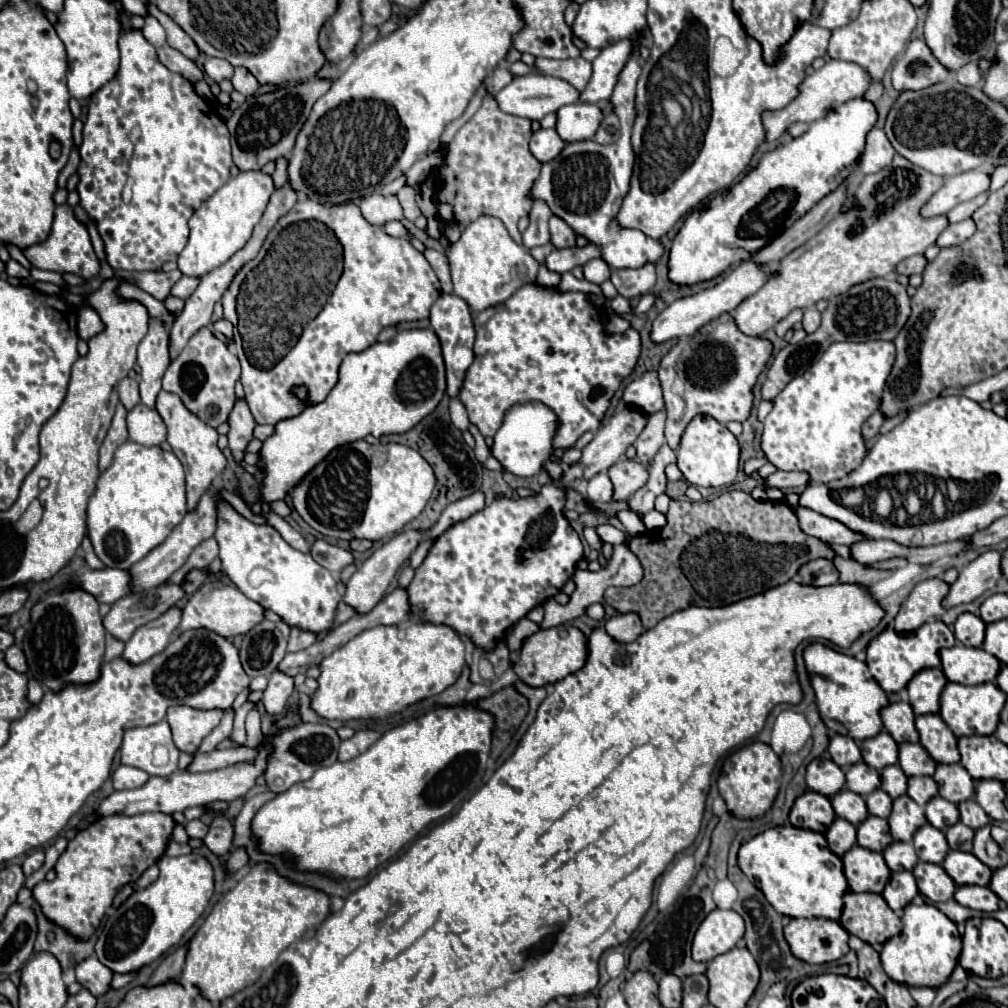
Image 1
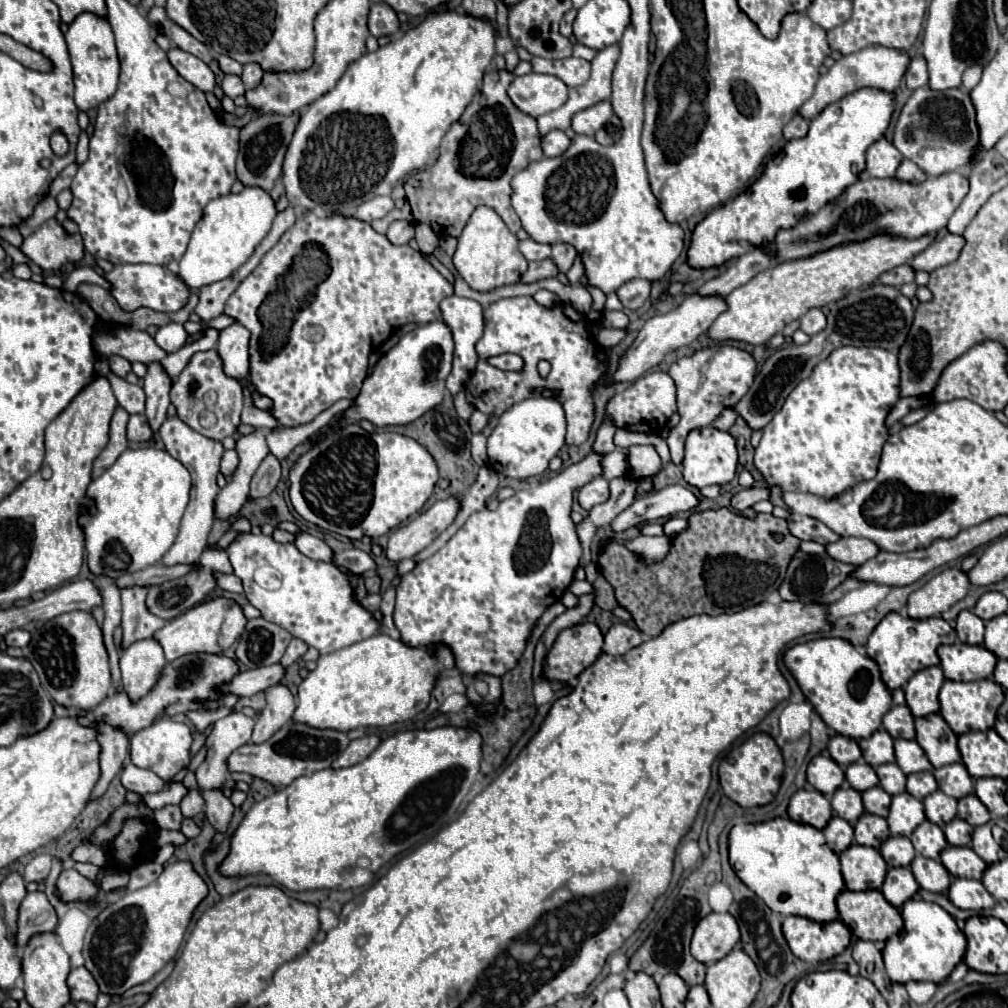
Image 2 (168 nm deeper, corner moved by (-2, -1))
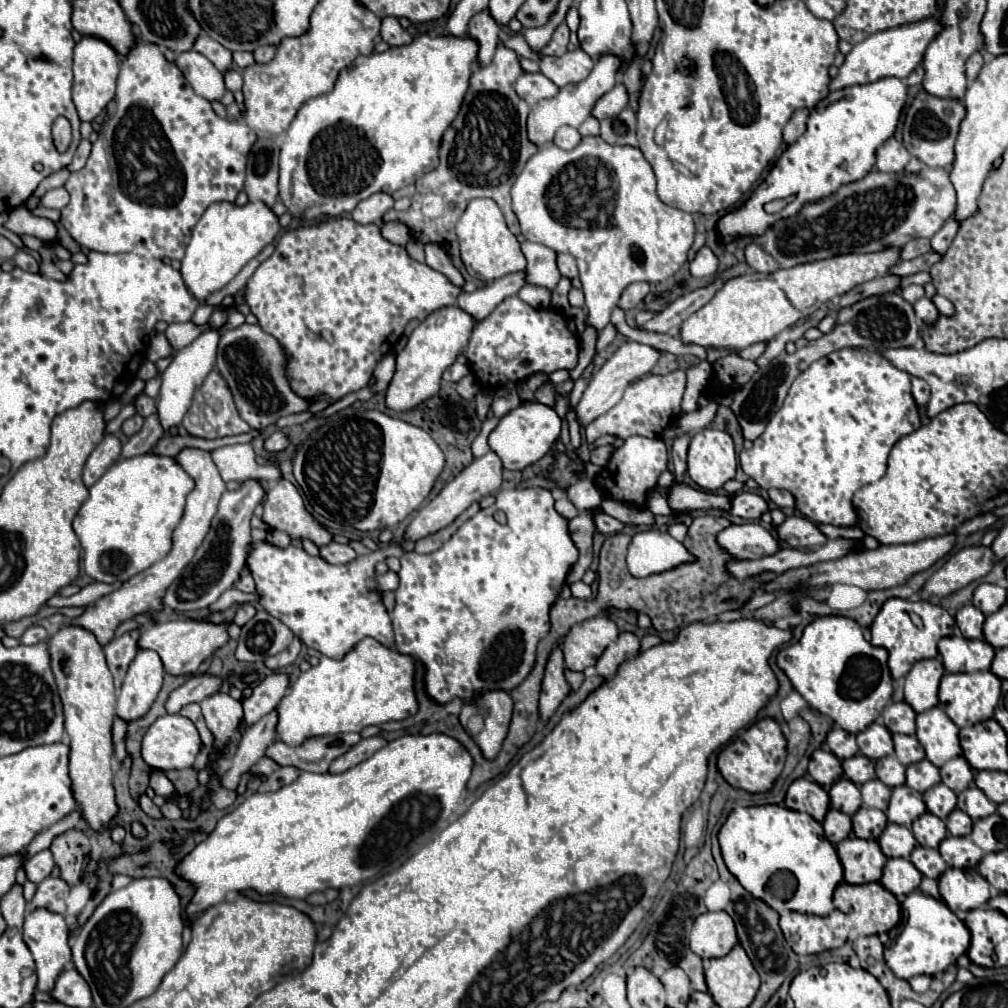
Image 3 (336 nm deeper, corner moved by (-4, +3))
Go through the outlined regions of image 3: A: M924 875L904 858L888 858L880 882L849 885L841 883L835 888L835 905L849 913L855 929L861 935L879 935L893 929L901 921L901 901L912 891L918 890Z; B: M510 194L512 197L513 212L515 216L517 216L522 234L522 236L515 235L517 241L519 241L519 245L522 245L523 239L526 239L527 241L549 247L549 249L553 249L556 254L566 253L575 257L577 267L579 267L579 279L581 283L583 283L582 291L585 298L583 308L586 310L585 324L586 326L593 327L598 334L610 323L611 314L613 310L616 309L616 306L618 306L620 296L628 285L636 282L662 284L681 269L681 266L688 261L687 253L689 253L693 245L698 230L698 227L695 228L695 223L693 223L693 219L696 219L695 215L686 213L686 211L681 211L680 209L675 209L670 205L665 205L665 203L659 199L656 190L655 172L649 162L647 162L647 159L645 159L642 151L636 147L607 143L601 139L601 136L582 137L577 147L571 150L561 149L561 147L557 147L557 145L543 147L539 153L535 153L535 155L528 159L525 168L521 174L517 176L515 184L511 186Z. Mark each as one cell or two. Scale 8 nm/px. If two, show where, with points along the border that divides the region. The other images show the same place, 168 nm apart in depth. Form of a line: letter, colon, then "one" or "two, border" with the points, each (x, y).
A: two, border (880, 882), (890, 891), (900, 901)
B: one

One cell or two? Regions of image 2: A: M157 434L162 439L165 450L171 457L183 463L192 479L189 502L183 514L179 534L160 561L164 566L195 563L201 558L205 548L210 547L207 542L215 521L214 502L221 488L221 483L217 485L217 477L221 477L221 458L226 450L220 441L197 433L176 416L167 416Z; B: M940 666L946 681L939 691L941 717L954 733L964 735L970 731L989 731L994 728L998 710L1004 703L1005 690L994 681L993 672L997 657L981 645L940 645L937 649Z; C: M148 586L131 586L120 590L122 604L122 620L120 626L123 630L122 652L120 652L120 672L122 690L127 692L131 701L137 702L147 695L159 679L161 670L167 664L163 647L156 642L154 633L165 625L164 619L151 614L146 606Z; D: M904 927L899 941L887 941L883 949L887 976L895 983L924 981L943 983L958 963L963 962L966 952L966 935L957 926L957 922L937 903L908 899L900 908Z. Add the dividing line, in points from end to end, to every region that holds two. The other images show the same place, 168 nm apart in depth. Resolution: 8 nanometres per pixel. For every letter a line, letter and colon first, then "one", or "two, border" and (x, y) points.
A: one
B: two, border (946, 680), (969, 681), (981, 678), (991, 678), (993, 680)
C: two, border (151, 637), (141, 638), (123, 649)
D: one

